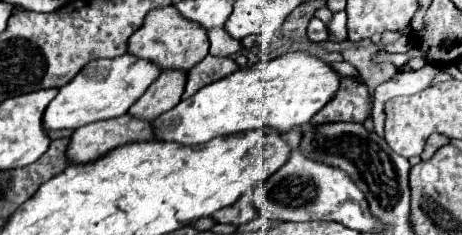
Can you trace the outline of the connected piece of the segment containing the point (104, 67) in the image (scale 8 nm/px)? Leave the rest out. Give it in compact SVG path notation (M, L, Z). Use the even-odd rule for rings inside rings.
M130 53L116 59L94 59L68 85L60 87L46 109L44 125L46 129L78 129L94 121L120 117L128 113L136 99L158 79L160 71L162 69L156 63L138 59Z

